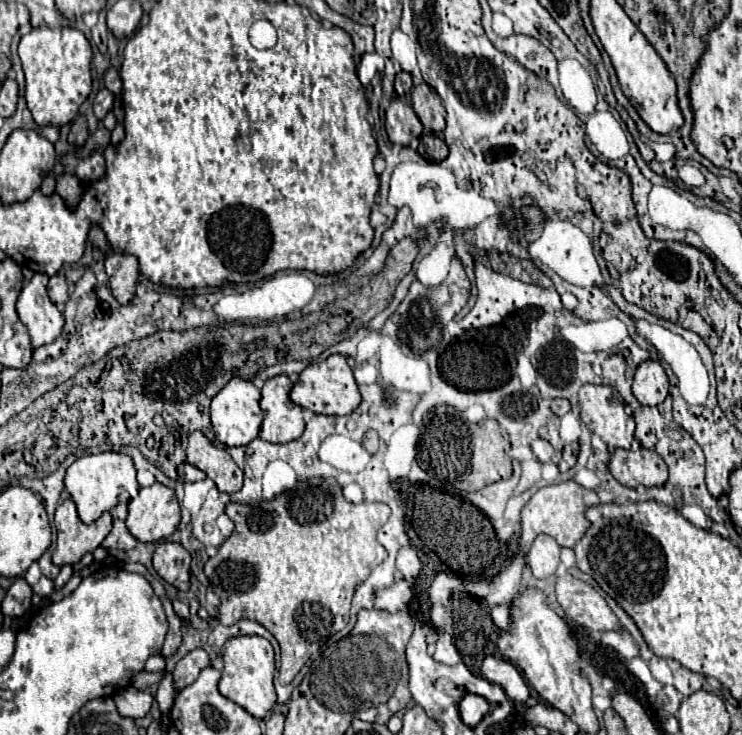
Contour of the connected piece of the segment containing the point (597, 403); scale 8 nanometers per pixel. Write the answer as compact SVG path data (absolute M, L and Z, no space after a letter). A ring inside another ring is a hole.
M583 384L579 390L579 408L581 408L581 420L585 422L585 426L591 432L599 434L601 440L609 448L631 448L635 422L631 416L625 414L625 402L613 386L609 386L609 384Z

